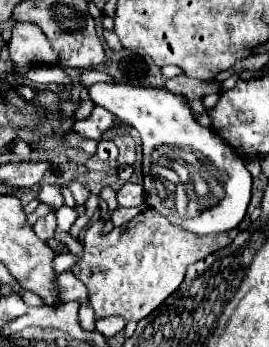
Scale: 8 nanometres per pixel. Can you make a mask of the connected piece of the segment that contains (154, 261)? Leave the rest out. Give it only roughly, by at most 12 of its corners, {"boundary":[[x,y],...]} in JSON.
{"boundary":[[147,209],[93,223],[73,267],[95,317],[139,321],[231,243]]}

